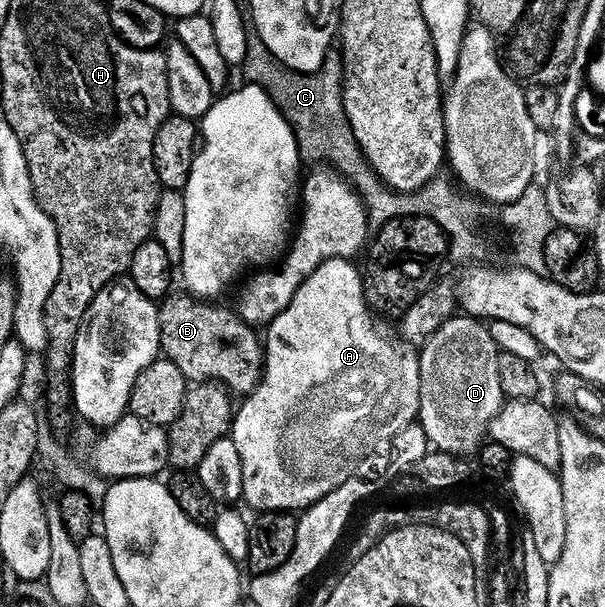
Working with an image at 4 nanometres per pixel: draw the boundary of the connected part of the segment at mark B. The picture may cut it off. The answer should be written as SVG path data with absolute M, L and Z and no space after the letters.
M171 294L158 305L159 346L164 357L176 364L187 382L215 381L232 393L249 394L263 377L265 348L254 327L240 319L238 311L218 308L215 302L204 302L190 294Z

